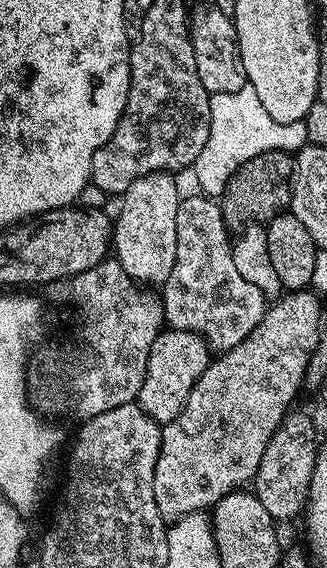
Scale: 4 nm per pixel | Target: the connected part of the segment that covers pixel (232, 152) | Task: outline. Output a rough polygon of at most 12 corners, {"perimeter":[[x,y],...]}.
{"perimeter":[[250,87],[214,94],[198,192],[222,198],[235,172],[298,151],[306,124],[269,119]]}

